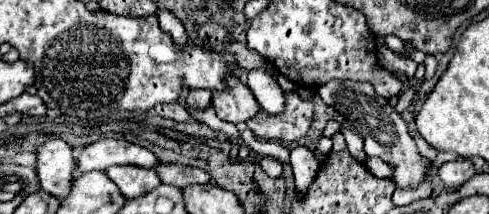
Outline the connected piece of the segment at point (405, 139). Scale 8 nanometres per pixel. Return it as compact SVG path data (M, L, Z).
M330 80L318 88L318 94L328 106L336 108L336 112L340 112L354 126L356 134L364 136L364 150L368 156L378 156L394 166L392 180L398 188L416 186L426 178L430 162L418 154L418 148L412 136L408 134L408 126L402 116L388 104L386 98L374 92L372 84L352 80Z

